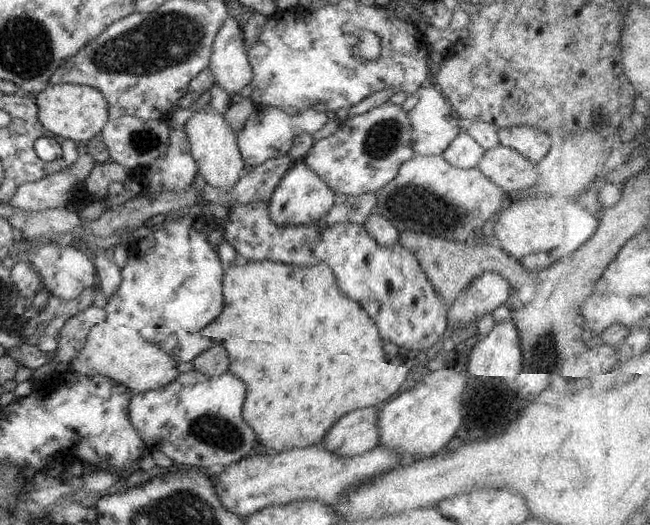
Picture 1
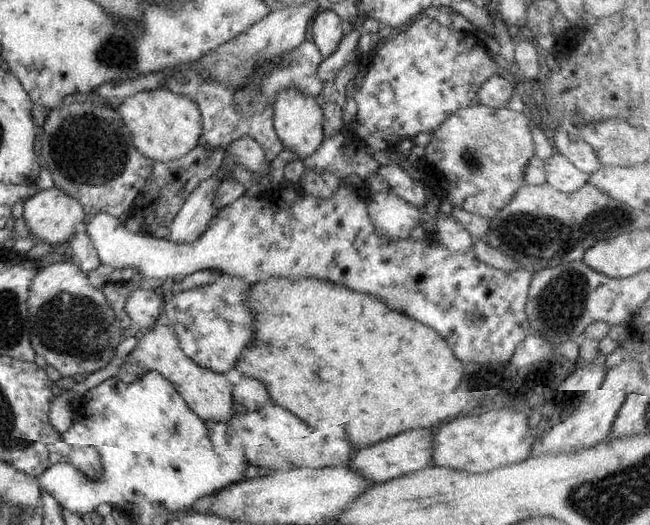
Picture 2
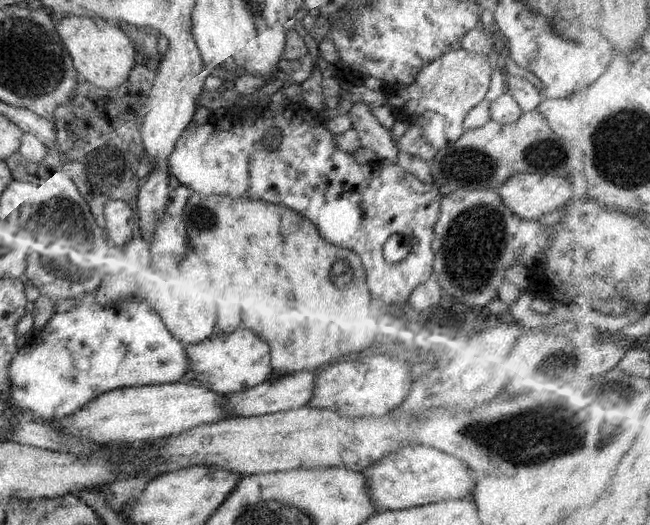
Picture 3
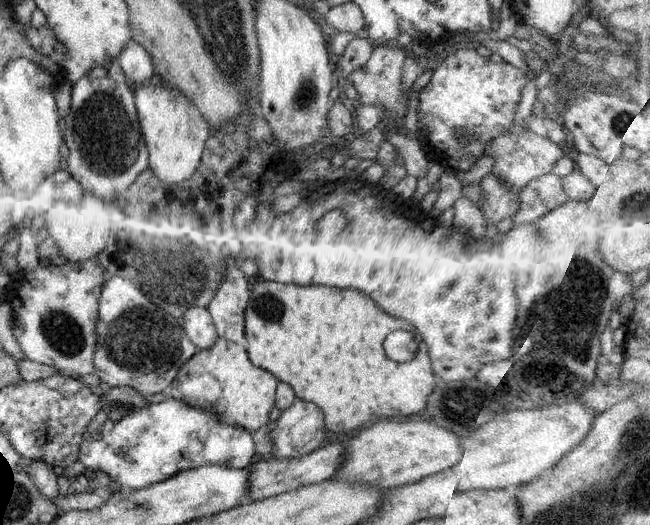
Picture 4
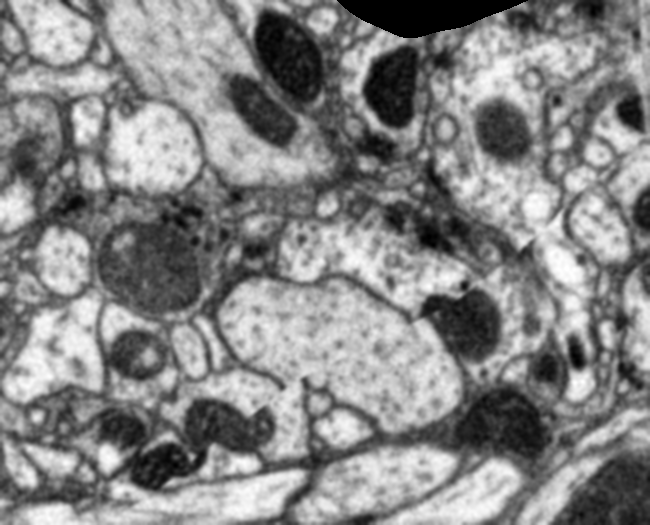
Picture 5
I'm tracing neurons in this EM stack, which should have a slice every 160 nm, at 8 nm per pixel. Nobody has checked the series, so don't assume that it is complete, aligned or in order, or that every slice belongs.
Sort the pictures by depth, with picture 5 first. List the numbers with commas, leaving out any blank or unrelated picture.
5, 4, 3, 2, 1

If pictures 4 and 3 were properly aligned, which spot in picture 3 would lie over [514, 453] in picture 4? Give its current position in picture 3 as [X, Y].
[427, 411]

